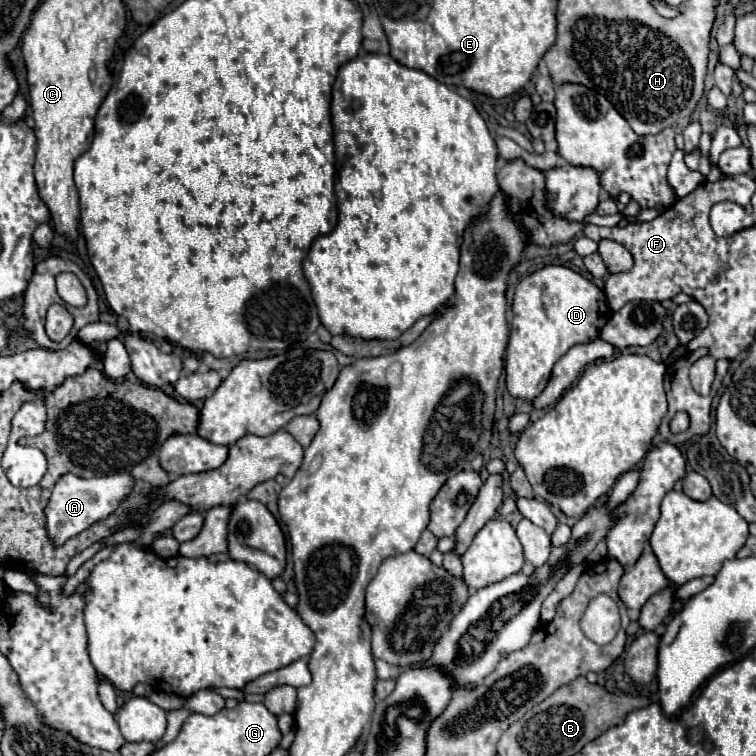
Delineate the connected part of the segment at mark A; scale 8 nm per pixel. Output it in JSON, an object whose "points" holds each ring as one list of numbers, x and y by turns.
{"points":[[72,473,62,475,54,487,54,497,50,497,50,503,46,507,46,519,48,519,46,527,48,527,50,539,56,545,62,545,66,539,78,535,94,521,108,517,118,507,118,503,130,493,130,489,132,489,132,479,128,473,92,477,92,479,82,479]]}

